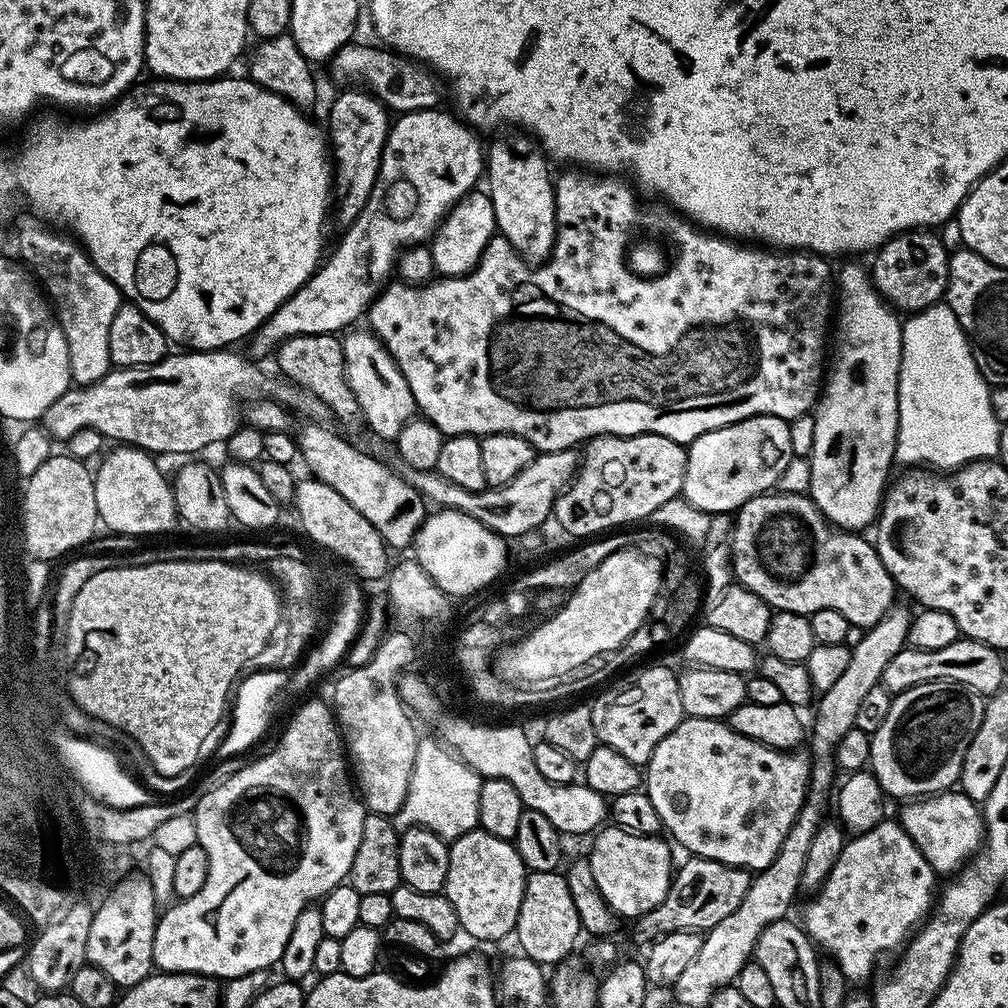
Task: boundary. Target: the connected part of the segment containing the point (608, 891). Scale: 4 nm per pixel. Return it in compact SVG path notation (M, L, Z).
M615 826L601 827L594 839L592 853L587 853L586 859L590 870L594 870L594 882L598 882L602 898L617 916L639 918L664 901L674 875L667 839L660 840L659 835L630 834Z

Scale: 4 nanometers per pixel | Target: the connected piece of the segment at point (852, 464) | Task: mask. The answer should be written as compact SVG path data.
M848 264L844 269L838 272L838 288L844 291L844 301L839 301L838 315L834 320L834 343L830 348L830 367L826 372L826 379L822 384L822 395L814 409L814 446L810 455L810 486L807 495L811 496L812 501L818 506L820 513L828 519L828 523L833 528L843 528L845 532L859 533L860 528L864 528L877 519L881 503L884 498L886 487L890 482L888 471L891 470L892 464L896 460L896 431L898 430L898 386L900 385L900 363L904 353L904 329L902 327L901 317L898 315L892 305L886 303L876 286L872 282L869 269L860 264Z

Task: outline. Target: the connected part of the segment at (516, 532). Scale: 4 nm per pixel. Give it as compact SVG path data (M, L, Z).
M567 448L566 450L558 450L557 452L542 452L537 454L534 459L530 462L530 466L526 466L526 470L522 470L522 474L518 474L518 478L514 478L510 483L503 484L500 488L483 488L481 492L470 492L468 490L462 490L460 486L454 486L452 482L446 482L444 478L442 478L437 472L434 470L431 472L413 472L409 471L407 473L406 479L420 492L420 495L424 498L425 501L431 502L433 500L434 505L439 506L441 509L443 508L453 508L456 511L461 511L462 514L468 514L471 518L476 518L478 522L482 522L482 525L489 528L490 531L496 532L498 535L503 536L505 538L517 538L526 534L527 531L534 531L536 529L543 529L543 524L550 520L550 517L553 515L556 500L560 496L561 492L564 491L565 488L568 487L569 484L572 483L573 475L578 467L578 452L576 448Z

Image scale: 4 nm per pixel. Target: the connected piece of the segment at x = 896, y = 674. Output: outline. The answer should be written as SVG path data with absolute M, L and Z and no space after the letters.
M961 638L950 642L943 650L918 650L905 646L901 652L890 658L886 670L882 670L880 684L890 693L905 692L926 682L935 680L951 680L964 688L981 694L995 694L1005 687L1004 660L999 651L977 640Z

